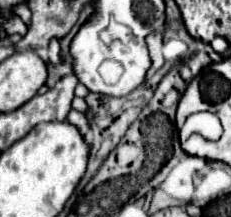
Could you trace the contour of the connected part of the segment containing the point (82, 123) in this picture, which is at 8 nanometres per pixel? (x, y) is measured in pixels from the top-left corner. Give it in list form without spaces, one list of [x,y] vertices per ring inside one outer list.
[[[71,109],[71,113],[69,113],[67,121],[69,121],[71,125],[75,125],[75,127],[81,131],[81,135],[85,137],[85,133],[87,133],[87,129],[89,129],[89,119],[87,119],[83,113],[79,113],[79,111]]]

